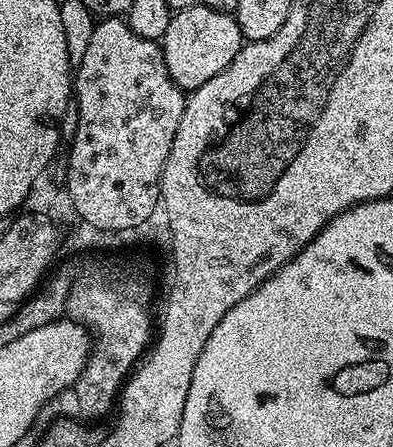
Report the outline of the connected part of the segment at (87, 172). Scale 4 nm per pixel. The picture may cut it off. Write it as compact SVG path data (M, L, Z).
M106 16L101 19L95 25L94 31L92 32L91 39L88 43L88 48L85 49L83 62L76 67L76 77L72 82L72 90L76 95L76 106L78 102L78 127L74 130L74 139L70 142L70 152L68 151L67 157L67 182L66 188L68 190L68 194L72 198L72 204L74 205L74 213L85 225L94 227L96 229L124 229L124 228L132 228L134 225L138 225L143 223L148 216L151 215L152 208L160 201L160 187L162 185L162 169L164 168L164 160L168 160L168 152L172 148L172 140L176 136L176 128L180 128L180 116L184 116L184 108L186 107L187 95L183 90L180 89L177 84L172 80L172 76L168 76L168 70L166 65L164 64L164 56L162 55L162 48L158 42L153 42L152 40L148 40L144 36L136 36L136 32L132 32L132 28L127 24L125 20L118 16Z

